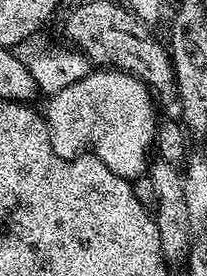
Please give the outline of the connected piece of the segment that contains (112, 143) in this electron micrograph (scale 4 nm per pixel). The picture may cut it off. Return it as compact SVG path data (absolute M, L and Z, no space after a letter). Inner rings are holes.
M94 68L88 76L64 88L47 102L50 103L44 109L44 121L56 156L93 156L108 164L116 176L127 180L147 173L155 145L156 102L149 87L136 76Z

